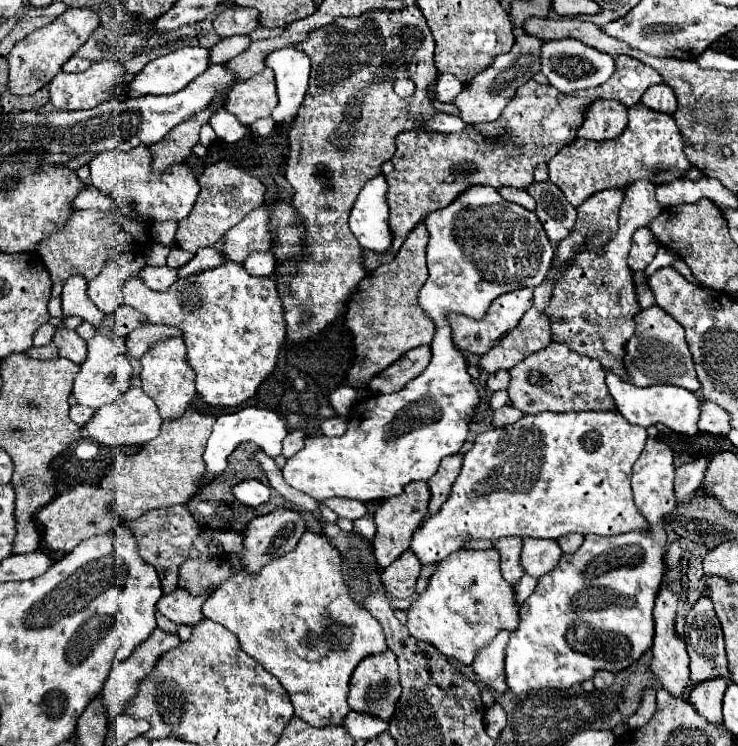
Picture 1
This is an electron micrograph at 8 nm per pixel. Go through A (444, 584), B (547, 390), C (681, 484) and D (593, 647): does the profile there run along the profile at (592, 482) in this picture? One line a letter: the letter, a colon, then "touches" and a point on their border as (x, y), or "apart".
A: touches (450, 554)
B: touches (570, 411)
C: apart
D: touches (633, 502)

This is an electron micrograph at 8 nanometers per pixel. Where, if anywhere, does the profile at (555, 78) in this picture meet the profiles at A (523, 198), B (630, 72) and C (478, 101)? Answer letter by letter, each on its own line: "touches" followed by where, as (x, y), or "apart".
A: apart
B: touches (588, 88)
C: touches (540, 56)

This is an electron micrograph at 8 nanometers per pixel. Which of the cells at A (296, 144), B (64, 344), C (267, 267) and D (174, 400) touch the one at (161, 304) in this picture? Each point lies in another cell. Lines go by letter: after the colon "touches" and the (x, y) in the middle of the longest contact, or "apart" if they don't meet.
A: touches (281, 306)
B: apart
C: touches (254, 274)
D: touches (189, 365)

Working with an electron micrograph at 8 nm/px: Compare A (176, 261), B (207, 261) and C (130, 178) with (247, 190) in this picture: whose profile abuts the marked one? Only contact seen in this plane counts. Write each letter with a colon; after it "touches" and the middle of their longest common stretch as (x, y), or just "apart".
A: touches (185, 249)
B: touches (206, 245)
C: touches (195, 201)

